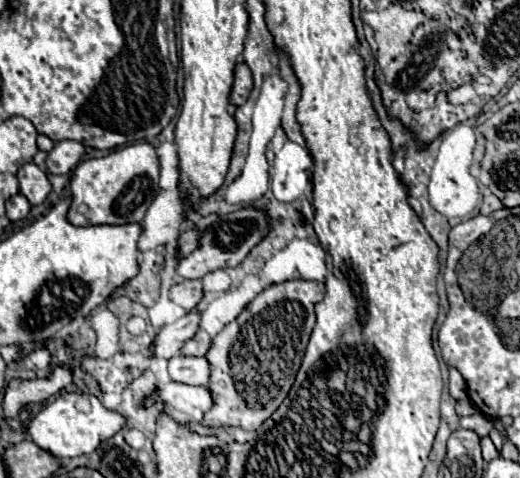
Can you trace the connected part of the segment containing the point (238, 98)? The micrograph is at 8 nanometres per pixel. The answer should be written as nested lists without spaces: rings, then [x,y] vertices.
[[[240,63],[240,65],[236,65],[236,71],[234,71],[234,85],[230,91],[230,103],[236,107],[244,105],[250,91],[252,91],[252,71],[248,69],[248,65]]]

